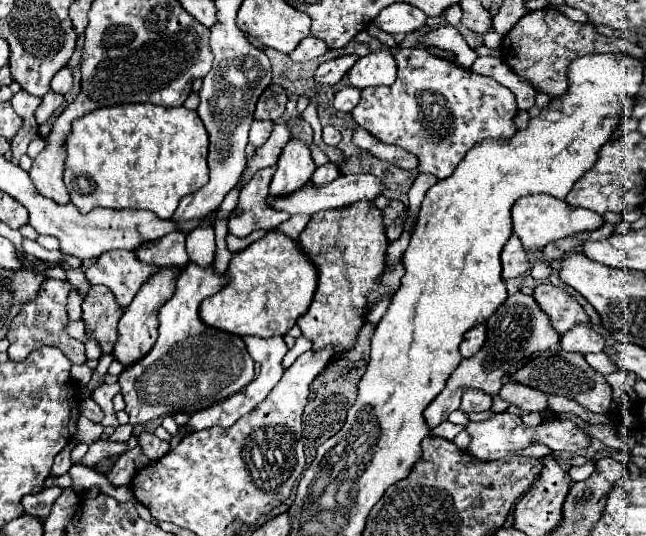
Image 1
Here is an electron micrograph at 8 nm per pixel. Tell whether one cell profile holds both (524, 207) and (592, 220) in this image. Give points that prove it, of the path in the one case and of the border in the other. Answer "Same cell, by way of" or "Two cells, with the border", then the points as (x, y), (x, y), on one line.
Same cell, by way of (566, 222)

